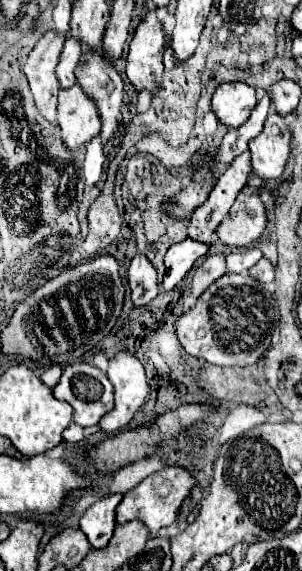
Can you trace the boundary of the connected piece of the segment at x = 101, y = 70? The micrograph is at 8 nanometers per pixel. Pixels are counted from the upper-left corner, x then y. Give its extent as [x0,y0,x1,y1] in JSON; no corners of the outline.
[76,52,124,142]

